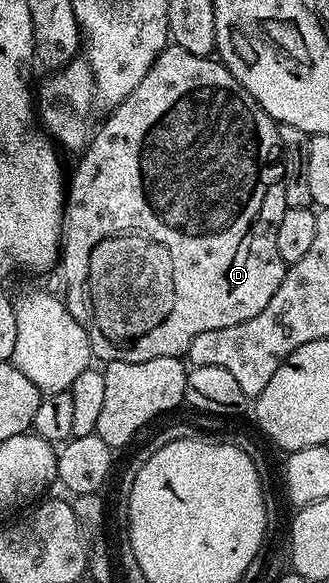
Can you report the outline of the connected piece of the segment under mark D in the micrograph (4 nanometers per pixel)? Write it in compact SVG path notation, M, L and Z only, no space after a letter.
M168 44L166 49L161 51L161 55L153 63L153 67L149 67L149 71L145 75L145 79L141 79L141 83L137 83L137 87L133 87L131 94L117 106L110 110L111 113L107 117L107 122L103 126L94 130L91 144L82 152L79 166L75 169L75 174L70 174L69 188L65 193L65 228L61 238L61 269L63 265L63 277L67 280L67 295L65 294L65 302L67 309L72 313L73 319L84 328L85 335L88 336L91 344L91 352L96 358L100 357L100 362L108 361L124 361L125 363L141 363L149 359L157 359L158 357L177 357L182 358L186 354L187 348L193 339L197 339L197 335L205 335L205 331L221 331L221 327L233 327L245 323L249 319L253 319L253 315L261 315L261 311L265 311L269 299L273 299L277 287L281 287L281 279L286 275L288 266L281 259L281 255L277 251L277 227L281 227L281 219L288 209L285 203L285 182L283 174L285 166L281 156L281 146L279 144L279 125L266 111L257 103L257 99L253 99L253 95L249 95L249 91L245 91L245 87L241 87L241 83L237 83L237 79L233 79L231 72L223 66L223 62L218 59L212 59L210 56L202 57L201 55L193 55L190 51L185 51L181 47Z

